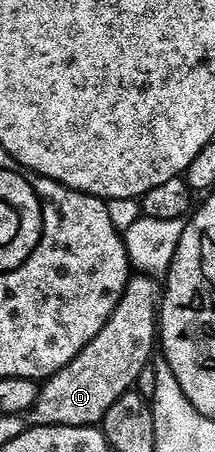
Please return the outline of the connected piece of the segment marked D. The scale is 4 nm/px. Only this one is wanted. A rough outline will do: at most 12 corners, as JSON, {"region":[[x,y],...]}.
{"region":[[131,276],[110,322],[49,383],[35,425],[89,429],[138,384],[160,285]]}

